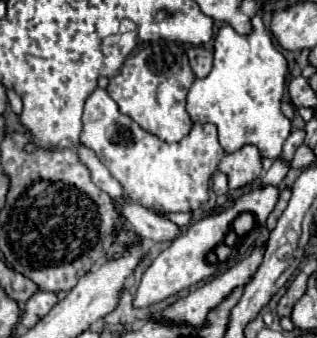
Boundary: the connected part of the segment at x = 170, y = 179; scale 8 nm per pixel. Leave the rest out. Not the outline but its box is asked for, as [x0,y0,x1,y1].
[80,87,224,215]

